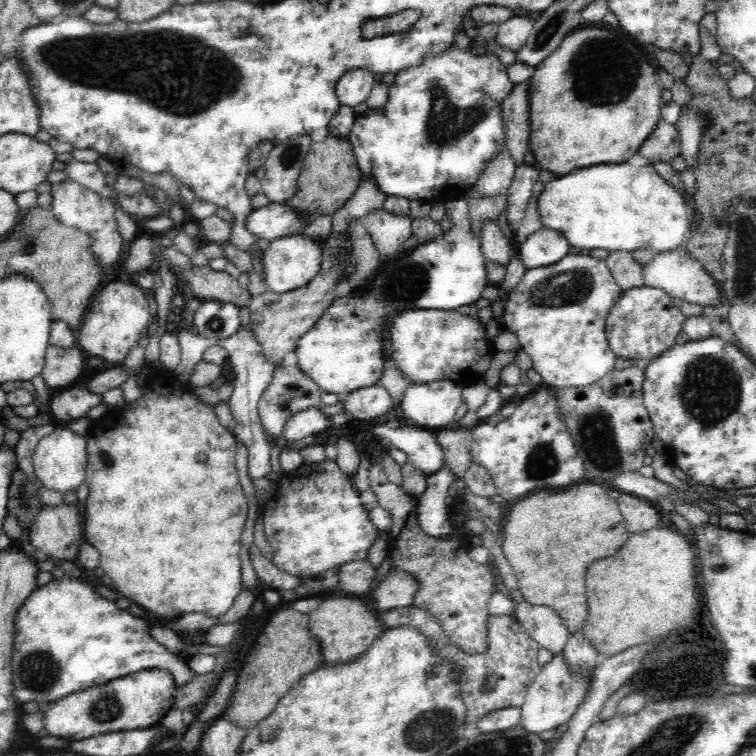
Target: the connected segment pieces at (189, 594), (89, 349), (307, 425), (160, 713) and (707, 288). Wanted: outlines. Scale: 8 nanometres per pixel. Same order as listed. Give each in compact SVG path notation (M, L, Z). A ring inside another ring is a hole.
M152 363L152 367L152 374L148 382L142 386L140 398L125 403L122 407L111 407L105 415L93 422L90 433L86 435L88 462L85 482L89 493L84 504L86 512L83 540L99 550L102 556L102 570L112 578L114 588L120 590L122 596L144 606L146 610L173 620L189 612L204 612L206 615L220 617L233 605L242 588L242 566L238 552L240 552L240 534L244 530L248 514L248 502L236 469L237 439L232 431L228 431L220 423L214 413L214 406L200 401L186 383L182 384L178 379L174 379L172 371L162 368L158 363Z
M112 281L93 297L84 315L82 326L76 331L76 344L87 356L97 356L106 362L106 367L120 366L124 358L140 338L150 320L148 290L131 282Z
M318 406L310 407L292 414L283 427L280 438L296 443L307 436L323 432L329 427L328 417L322 413Z
M162 669L142 670L107 684L87 687L51 702L44 713L44 728L50 736L84 740L97 734L152 727L160 724L173 707L175 687L173 675Z
M685 246L674 247L668 251L656 251L654 260L644 268L644 280L646 285L661 288L668 293L672 299L682 299L688 303L698 304L701 307L714 305L722 292L717 290L717 284L712 280L710 274L697 261Z

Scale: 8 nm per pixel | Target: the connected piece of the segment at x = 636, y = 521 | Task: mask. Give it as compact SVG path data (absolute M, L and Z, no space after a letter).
M623 491L616 500L630 534L645 533L647 530L660 528L660 509L657 505L637 495L626 494Z

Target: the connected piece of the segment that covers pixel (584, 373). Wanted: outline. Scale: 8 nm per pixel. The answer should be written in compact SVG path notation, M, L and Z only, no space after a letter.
M567 254L564 258L559 259L559 261L554 264L526 269L526 272L522 274L522 278L520 278L520 282L518 282L511 291L512 292L510 292L510 295L506 300L506 304L504 304L504 310L500 317L501 327L513 332L518 337L519 346L524 352L527 352L531 356L533 369L541 375L546 386L549 386L551 389L568 386L588 386L588 384L602 378L603 375L608 374L610 370L614 370L614 364L616 364L614 360L616 360L617 356L612 350L610 350L606 336L605 322L610 310L612 310L614 304L618 302L624 291L614 280L613 273L609 267L606 266L605 260L592 258L592 256L576 256L576 254Z

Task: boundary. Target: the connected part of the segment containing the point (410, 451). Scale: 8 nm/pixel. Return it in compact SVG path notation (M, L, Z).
M380 424L372 428L372 434L377 438L387 438L392 448L405 452L414 468L426 477L444 467L444 450L436 434L428 432L426 428L401 424L397 428L388 428L386 424Z

